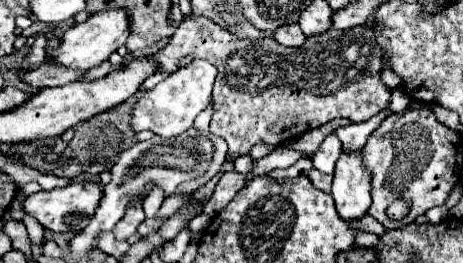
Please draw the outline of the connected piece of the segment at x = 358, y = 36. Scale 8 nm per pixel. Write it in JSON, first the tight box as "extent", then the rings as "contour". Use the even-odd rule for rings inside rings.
{"extent":[156,16,392,160],"contour":[[[188,16],[178,26],[170,42],[156,52],[156,60],[160,60],[162,72],[176,72],[178,62],[184,56],[204,58],[218,68],[212,92],[214,114],[210,120],[210,132],[226,140],[228,160],[248,154],[250,148],[258,142],[276,146],[308,130],[320,128],[322,124],[334,118],[348,118],[354,124],[366,122],[390,104],[392,90],[380,78],[380,46],[376,44],[376,36],[370,26],[348,28],[348,32],[328,30],[306,38],[306,42],[300,48],[284,48],[274,38],[264,38],[256,42],[240,40],[234,34],[220,28],[218,24],[214,24],[212,20]]]}

